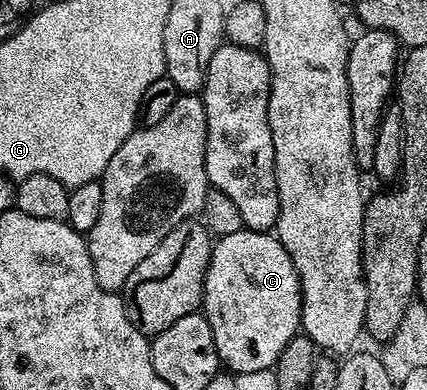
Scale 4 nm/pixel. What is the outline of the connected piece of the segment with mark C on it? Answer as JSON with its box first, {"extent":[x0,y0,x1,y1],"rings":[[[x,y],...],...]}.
{"extent":[203,230,301,373],"rings":[[[242,230],[220,237],[214,243],[205,275],[203,314],[211,326],[215,350],[230,373],[263,370],[276,365],[279,354],[283,354],[283,346],[298,335],[301,326],[301,283],[291,262],[291,254],[283,250],[276,235]]]}

